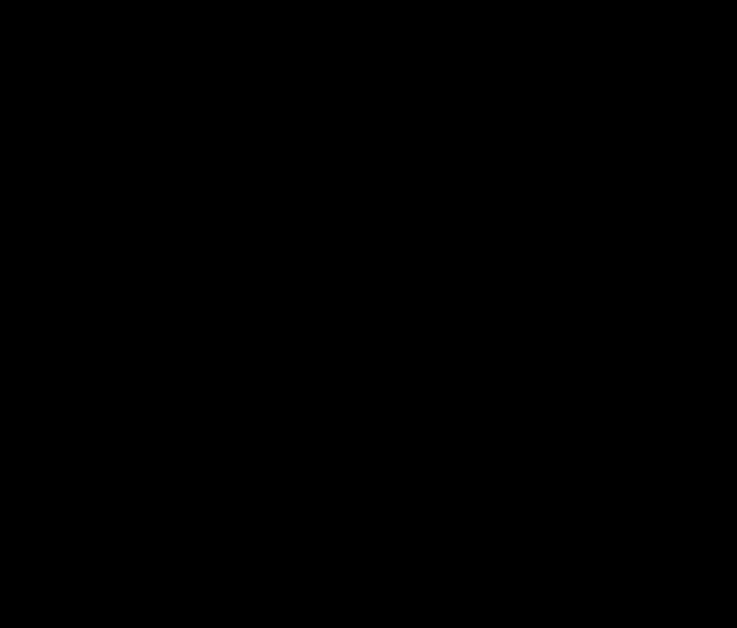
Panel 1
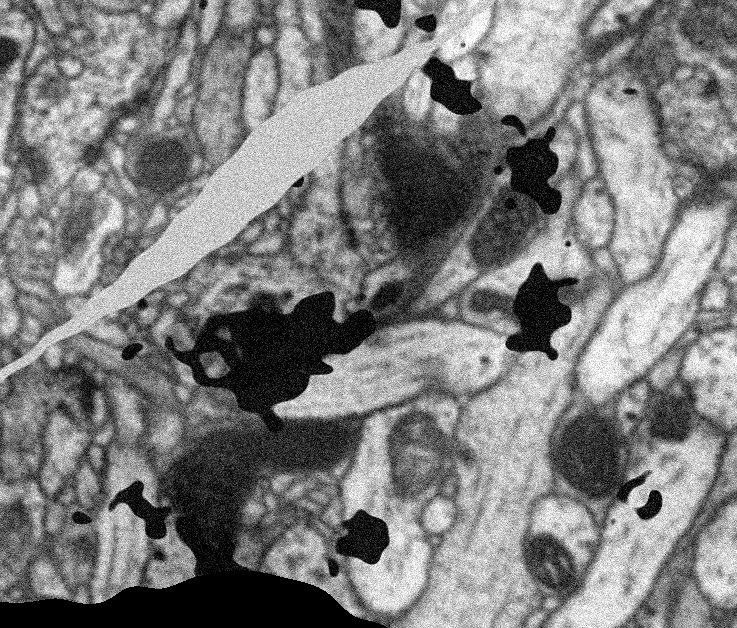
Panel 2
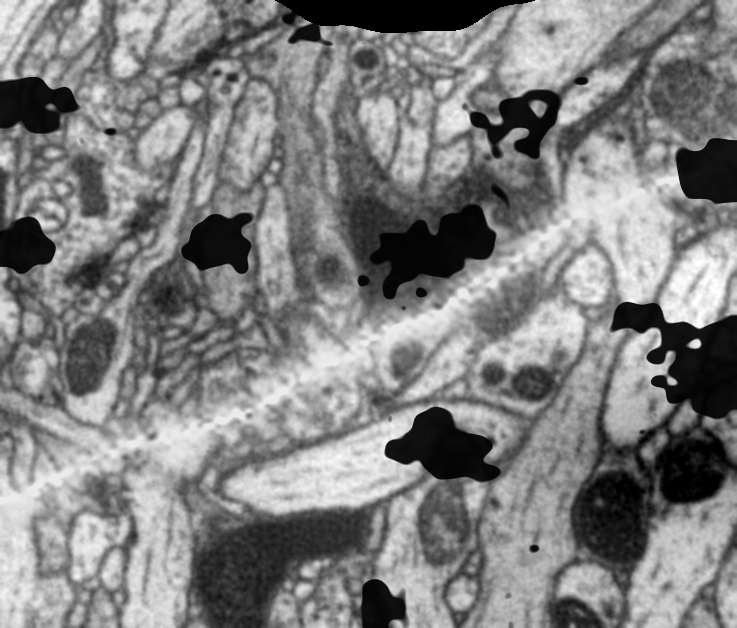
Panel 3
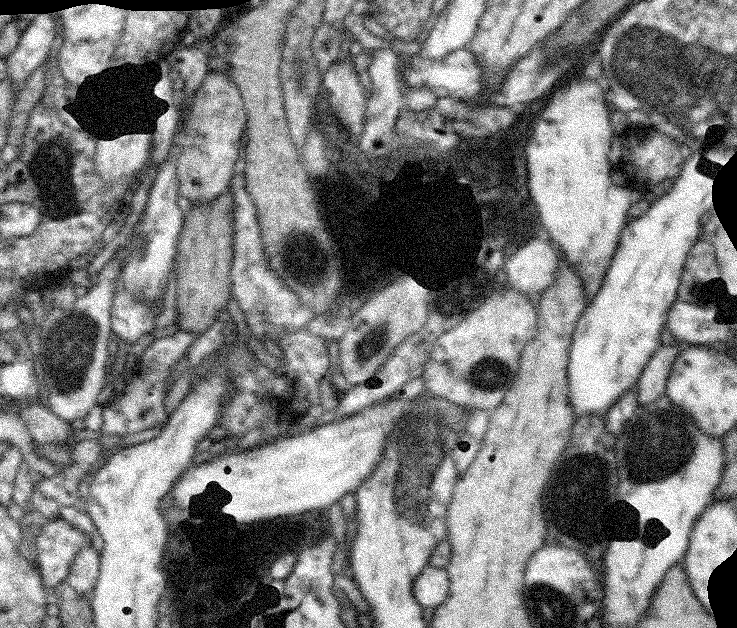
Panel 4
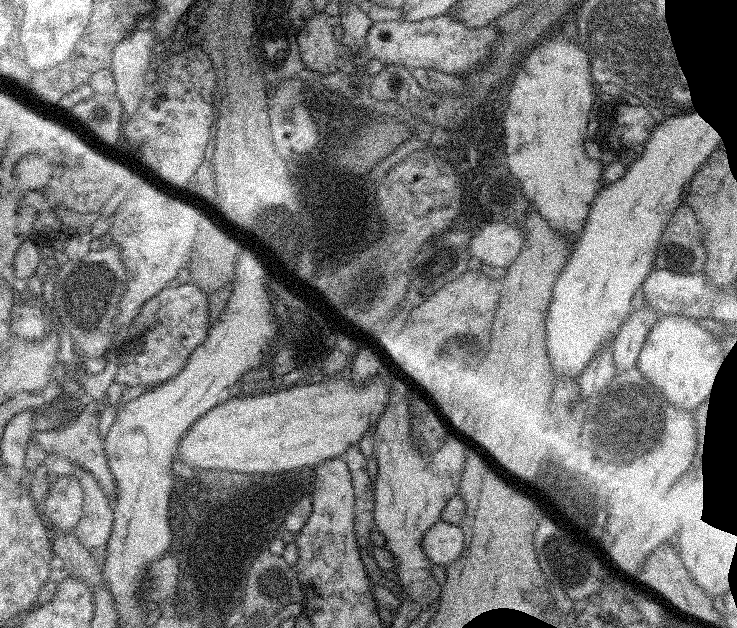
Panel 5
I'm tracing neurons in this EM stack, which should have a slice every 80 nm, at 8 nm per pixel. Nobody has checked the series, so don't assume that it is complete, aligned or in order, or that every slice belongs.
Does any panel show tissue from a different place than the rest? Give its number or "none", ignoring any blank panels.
none

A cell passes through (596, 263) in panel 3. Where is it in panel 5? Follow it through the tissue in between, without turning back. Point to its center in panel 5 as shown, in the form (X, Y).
(496, 245)

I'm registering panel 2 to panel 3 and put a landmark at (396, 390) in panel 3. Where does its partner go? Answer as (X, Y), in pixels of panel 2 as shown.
(385, 313)

